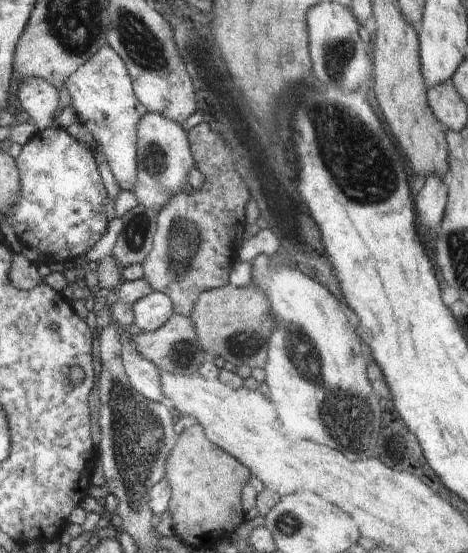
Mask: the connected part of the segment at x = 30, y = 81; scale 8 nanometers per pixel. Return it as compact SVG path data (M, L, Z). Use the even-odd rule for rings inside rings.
M26 78L18 89L17 99L22 108L28 113L31 124L35 125L38 130L44 130L52 126L54 111L58 109L58 87L43 78Z

